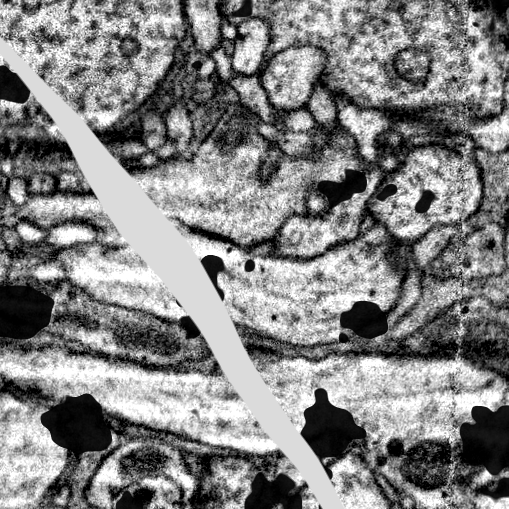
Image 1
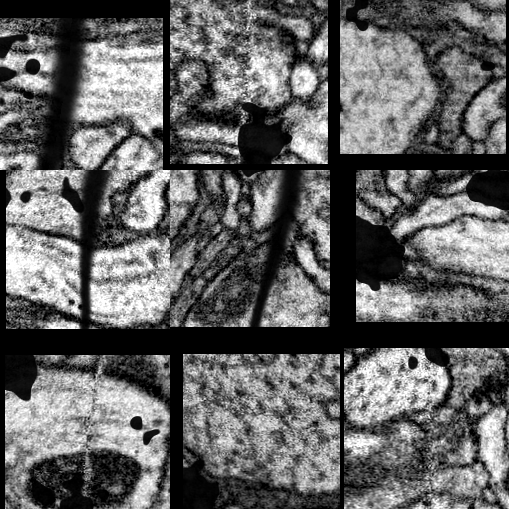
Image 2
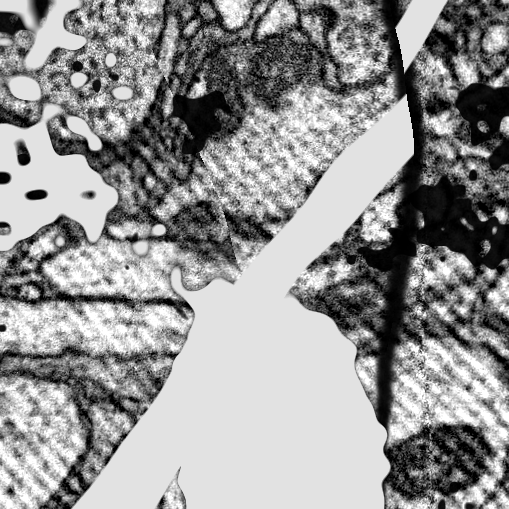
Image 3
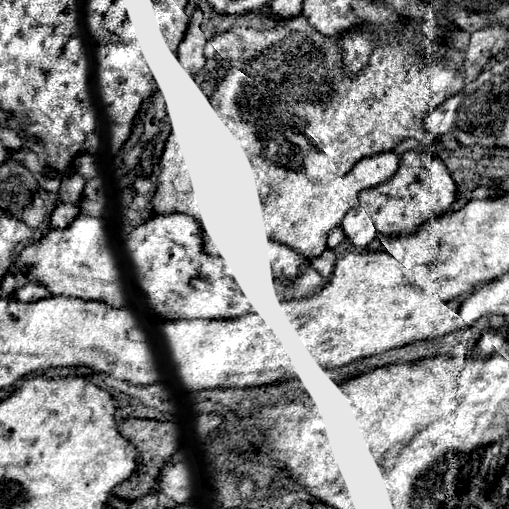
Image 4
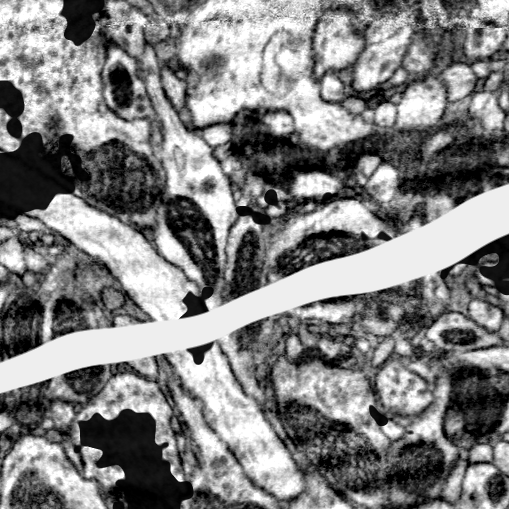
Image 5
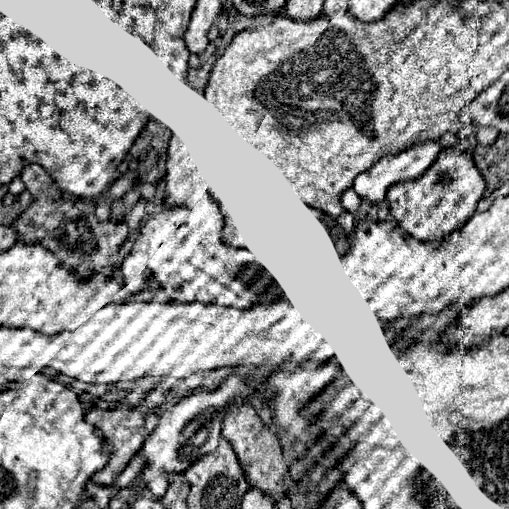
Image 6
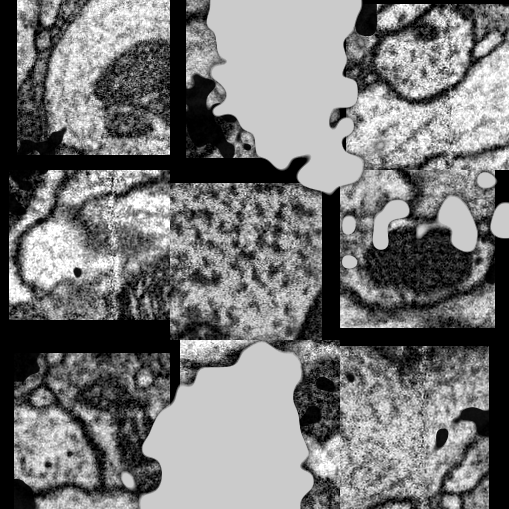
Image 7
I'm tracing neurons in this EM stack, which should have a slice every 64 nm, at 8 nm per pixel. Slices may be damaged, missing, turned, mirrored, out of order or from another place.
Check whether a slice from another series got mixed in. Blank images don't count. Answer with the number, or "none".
5

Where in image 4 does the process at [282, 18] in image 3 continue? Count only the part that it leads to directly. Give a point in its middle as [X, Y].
[287, 5]

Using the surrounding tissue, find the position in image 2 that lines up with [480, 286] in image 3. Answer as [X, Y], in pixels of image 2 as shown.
[492, 468]

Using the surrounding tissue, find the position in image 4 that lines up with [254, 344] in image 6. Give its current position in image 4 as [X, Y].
[245, 358]

